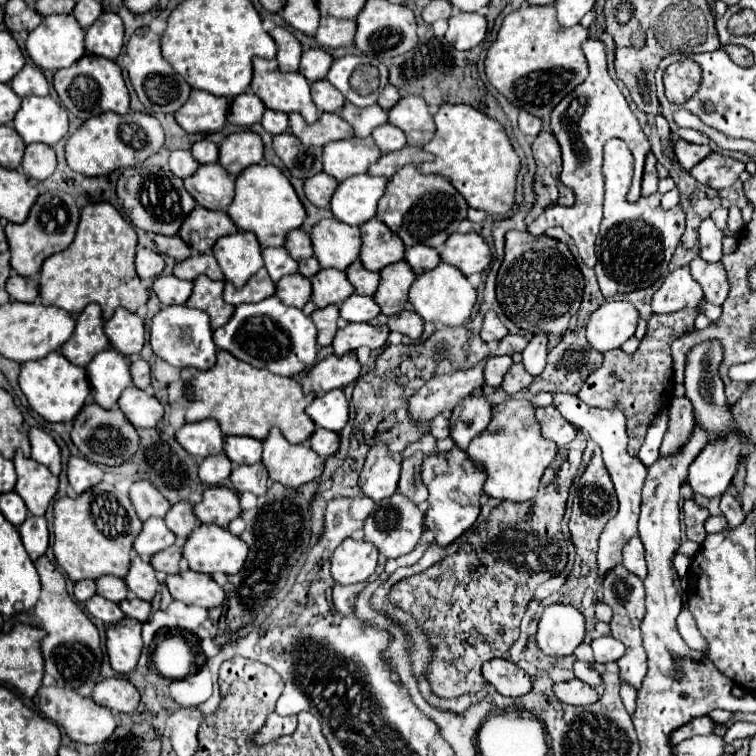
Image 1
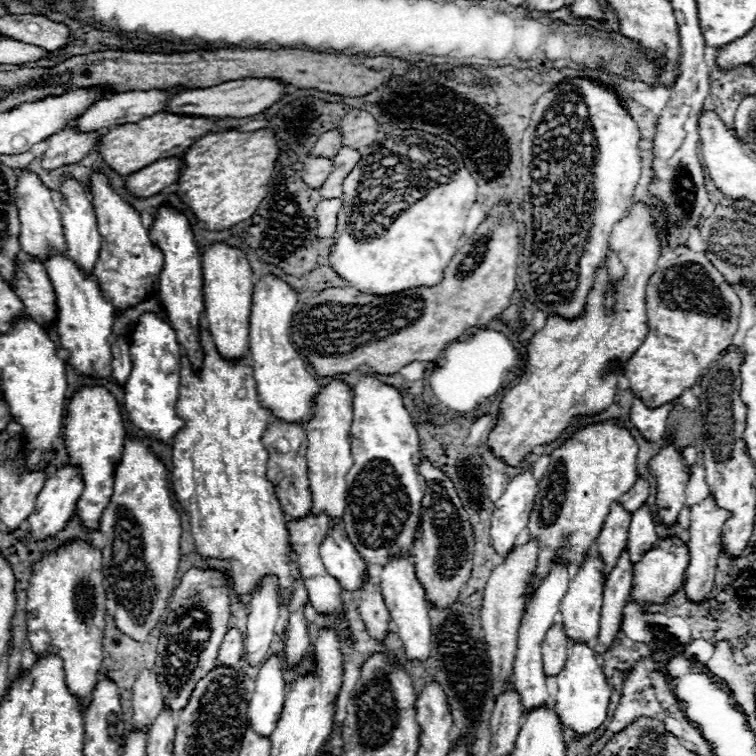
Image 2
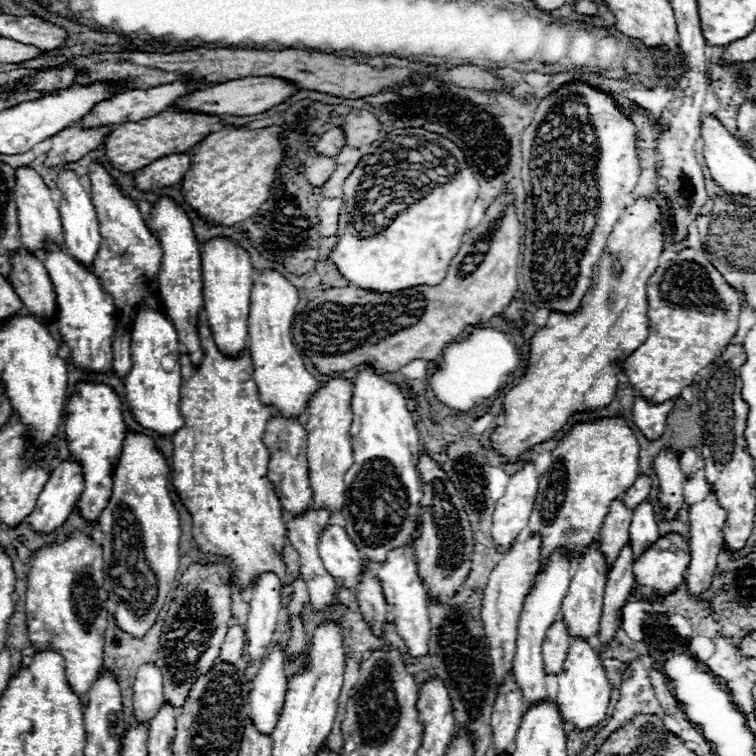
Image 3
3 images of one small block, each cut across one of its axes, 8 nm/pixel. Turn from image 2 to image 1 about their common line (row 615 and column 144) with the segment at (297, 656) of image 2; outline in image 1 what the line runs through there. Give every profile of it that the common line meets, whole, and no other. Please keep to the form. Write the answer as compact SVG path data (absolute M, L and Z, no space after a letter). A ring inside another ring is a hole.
M96 202L96 204L84 206L80 210L80 224L78 224L74 242L64 252L50 256L40 270L40 280L38 280L40 302L46 306L62 308L70 314L80 314L86 308L86 304L98 302L102 306L104 320L108 320L118 306L124 306L126 310L136 312L148 300L148 290L142 288L140 278L134 268L136 246L138 246L138 236L136 236L134 228L120 216L120 212L110 202Z

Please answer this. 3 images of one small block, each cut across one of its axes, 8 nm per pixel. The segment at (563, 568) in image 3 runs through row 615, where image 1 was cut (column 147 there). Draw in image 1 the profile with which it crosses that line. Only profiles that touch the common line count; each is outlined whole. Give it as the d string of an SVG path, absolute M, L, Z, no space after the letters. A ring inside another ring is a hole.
M150 518L150 520L144 522L142 532L134 540L134 550L144 560L150 560L156 552L172 546L174 544L174 538L176 536L166 528L164 518Z

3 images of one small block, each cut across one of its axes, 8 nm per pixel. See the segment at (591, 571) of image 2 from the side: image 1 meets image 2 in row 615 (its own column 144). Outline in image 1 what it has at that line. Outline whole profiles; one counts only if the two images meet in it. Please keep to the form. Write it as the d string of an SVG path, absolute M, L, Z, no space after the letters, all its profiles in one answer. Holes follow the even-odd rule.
M140 556L132 558L130 572L124 580L134 596L148 600L148 602L154 598L154 594L158 592L158 586L160 586L160 582L156 578L156 570L152 568L152 564L144 562Z

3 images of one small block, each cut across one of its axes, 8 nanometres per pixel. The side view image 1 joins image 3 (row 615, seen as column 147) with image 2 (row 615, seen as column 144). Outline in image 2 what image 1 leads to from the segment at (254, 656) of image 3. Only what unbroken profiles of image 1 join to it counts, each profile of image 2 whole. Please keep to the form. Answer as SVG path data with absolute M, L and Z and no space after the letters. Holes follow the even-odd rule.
M268 574L262 578L260 588L252 594L248 624L246 624L246 660L254 664L262 664L278 626L280 600L278 600L278 578Z

